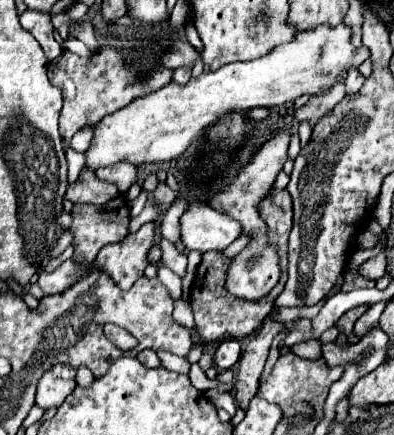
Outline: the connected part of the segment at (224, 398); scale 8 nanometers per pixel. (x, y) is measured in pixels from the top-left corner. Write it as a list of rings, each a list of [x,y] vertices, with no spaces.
[[[212,388],[212,390],[206,392],[206,396],[208,396],[208,400],[212,400],[218,408],[224,408],[230,416],[236,414],[236,402],[234,402],[234,398],[232,398],[228,392],[220,392],[220,390]]]

